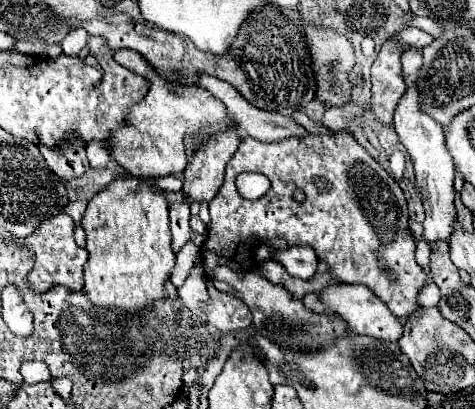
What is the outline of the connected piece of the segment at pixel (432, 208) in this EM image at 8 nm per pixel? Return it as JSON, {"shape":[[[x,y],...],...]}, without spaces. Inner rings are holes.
{"shape":[[[408,48],[402,54],[402,66],[404,66],[404,80],[406,80],[408,90],[402,96],[400,104],[396,106],[394,128],[400,136],[400,142],[406,146],[408,154],[412,156],[412,164],[414,164],[414,172],[416,172],[416,186],[422,194],[422,202],[424,202],[424,210],[426,210],[426,220],[422,222],[422,226],[424,226],[422,238],[426,240],[430,250],[434,250],[438,242],[450,242],[450,236],[454,230],[454,222],[456,222],[454,176],[456,176],[456,170],[454,170],[452,156],[444,142],[444,128],[436,120],[422,114],[422,110],[420,110],[420,98],[418,98],[418,90],[416,90],[416,70],[420,68],[420,50]]]}

